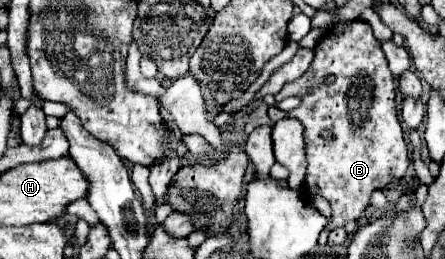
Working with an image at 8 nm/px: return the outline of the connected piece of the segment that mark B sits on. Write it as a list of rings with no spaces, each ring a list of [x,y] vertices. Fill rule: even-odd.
[[[352,22],[344,34],[328,30],[314,48],[314,60],[308,72],[286,84],[274,98],[276,104],[268,108],[272,122],[296,118],[304,126],[308,170],[300,194],[304,198],[322,196],[330,202],[332,218],[328,218],[326,230],[356,224],[370,206],[374,190],[384,188],[392,178],[406,176],[410,162],[402,126],[396,116],[394,78],[388,70],[382,44],[374,38],[368,22]],[[328,74],[334,74],[336,80],[322,84]],[[288,96],[302,96],[302,104],[284,112],[278,108],[278,102]],[[324,130],[332,132],[330,140],[322,138]]]

